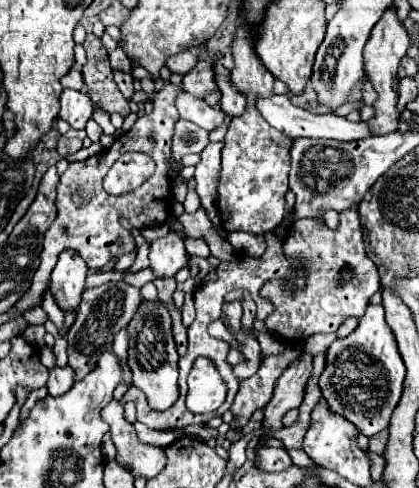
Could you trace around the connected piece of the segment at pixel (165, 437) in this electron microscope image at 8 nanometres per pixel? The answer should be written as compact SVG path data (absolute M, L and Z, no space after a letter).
M138 421L134 423L134 427L140 441L158 447L166 447L183 435L183 430L170 432L156 431Z

